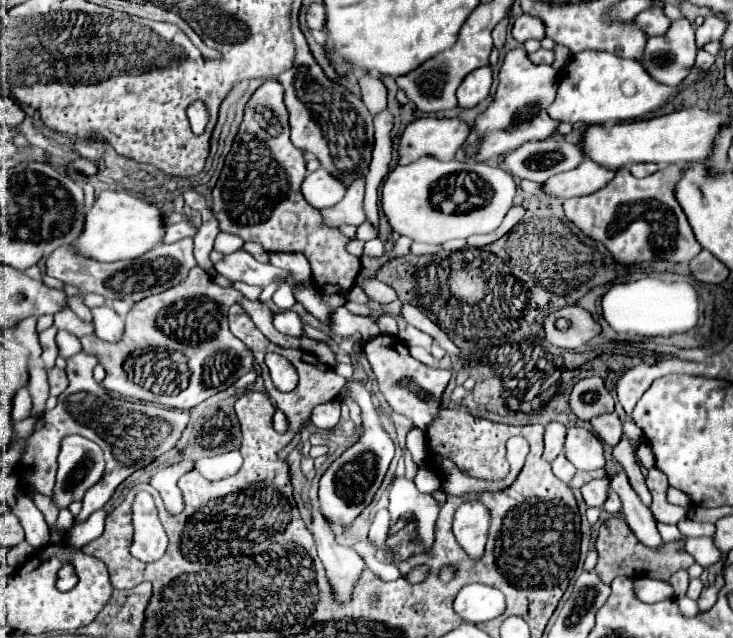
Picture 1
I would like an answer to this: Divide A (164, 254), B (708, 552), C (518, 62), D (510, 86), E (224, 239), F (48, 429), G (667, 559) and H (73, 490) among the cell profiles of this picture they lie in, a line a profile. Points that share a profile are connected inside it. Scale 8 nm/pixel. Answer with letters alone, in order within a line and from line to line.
A
B
C D
E
F
G
H

